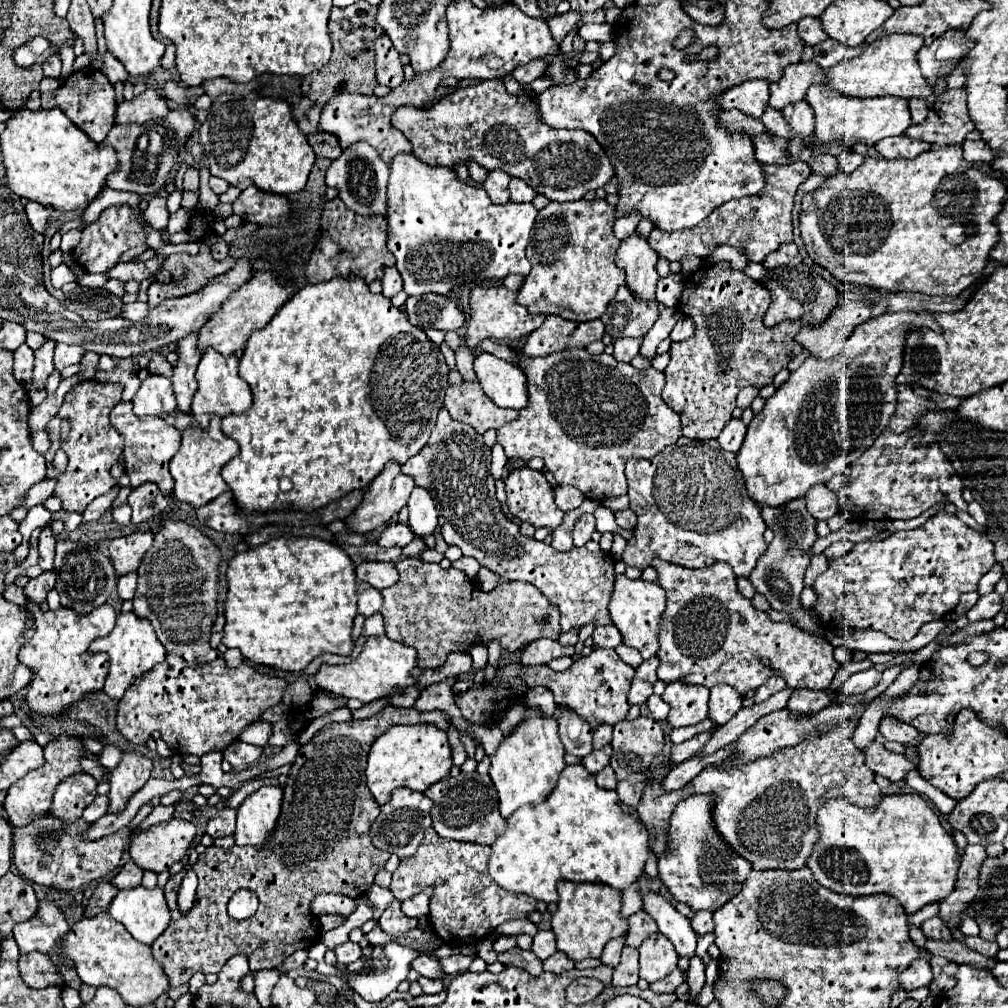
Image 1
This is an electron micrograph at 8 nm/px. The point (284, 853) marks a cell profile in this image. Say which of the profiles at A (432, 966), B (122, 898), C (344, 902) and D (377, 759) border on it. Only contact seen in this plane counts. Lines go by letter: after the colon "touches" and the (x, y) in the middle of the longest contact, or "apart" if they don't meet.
A: apart
B: touches (170, 917)
C: touches (326, 893)
D: touches (381, 735)

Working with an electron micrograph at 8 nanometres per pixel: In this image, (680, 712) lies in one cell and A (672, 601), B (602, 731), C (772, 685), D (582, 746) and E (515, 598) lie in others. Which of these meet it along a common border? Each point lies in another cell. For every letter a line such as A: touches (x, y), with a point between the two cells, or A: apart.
A: touches (689, 683)
B: apart
C: apart
D: apart
E: apart

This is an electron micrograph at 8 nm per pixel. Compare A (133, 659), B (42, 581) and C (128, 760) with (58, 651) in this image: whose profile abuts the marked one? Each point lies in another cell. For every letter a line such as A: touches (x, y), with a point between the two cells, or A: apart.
A: touches (103, 651)
B: touches (33, 602)
C: apart

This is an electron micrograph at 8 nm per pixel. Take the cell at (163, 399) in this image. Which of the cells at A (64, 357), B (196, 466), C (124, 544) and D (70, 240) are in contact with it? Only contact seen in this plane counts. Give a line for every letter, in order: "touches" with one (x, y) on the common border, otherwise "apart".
A: apart
B: apart
C: apart
D: apart

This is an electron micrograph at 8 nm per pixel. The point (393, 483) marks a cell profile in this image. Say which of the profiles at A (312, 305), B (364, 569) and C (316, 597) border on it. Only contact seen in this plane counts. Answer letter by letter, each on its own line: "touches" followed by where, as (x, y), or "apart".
A: touches (382, 469)
B: apart
C: apart

